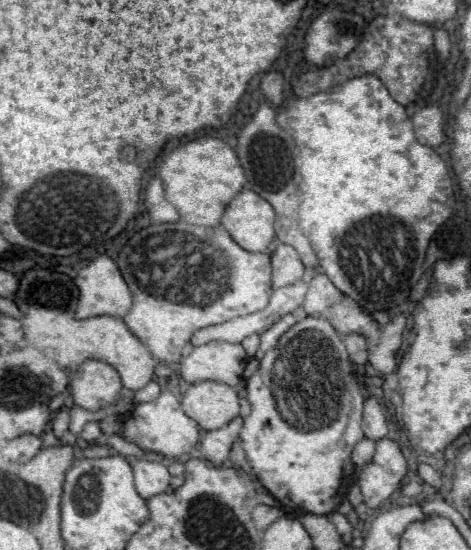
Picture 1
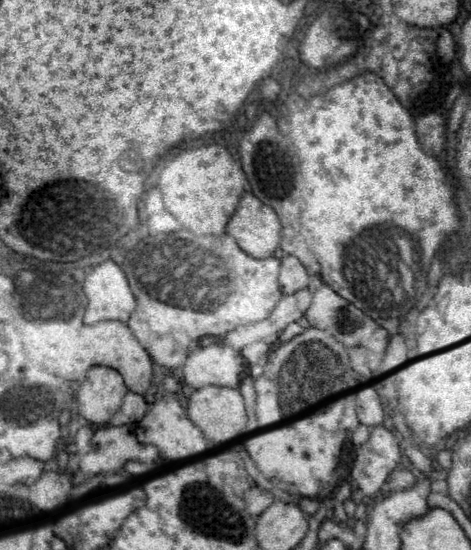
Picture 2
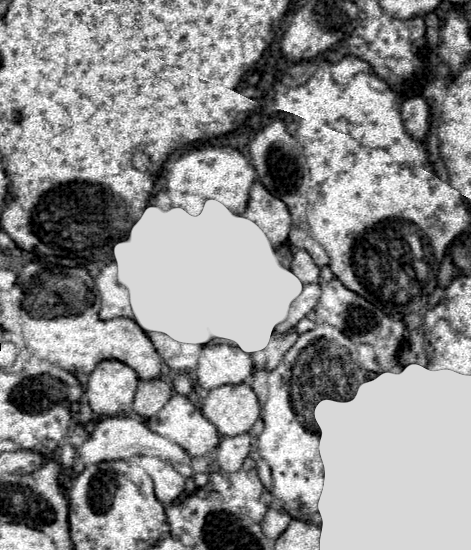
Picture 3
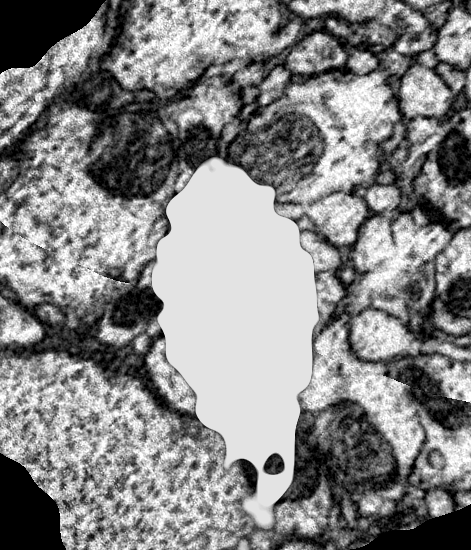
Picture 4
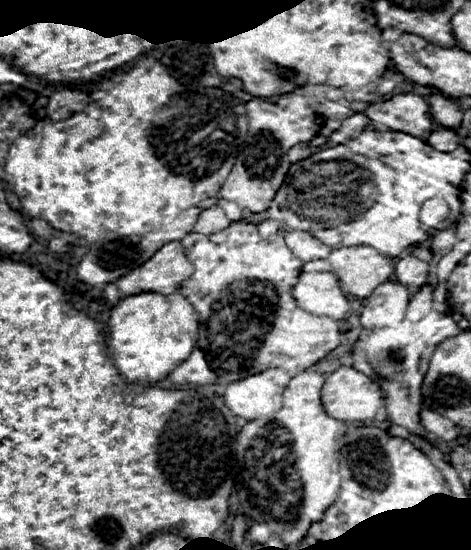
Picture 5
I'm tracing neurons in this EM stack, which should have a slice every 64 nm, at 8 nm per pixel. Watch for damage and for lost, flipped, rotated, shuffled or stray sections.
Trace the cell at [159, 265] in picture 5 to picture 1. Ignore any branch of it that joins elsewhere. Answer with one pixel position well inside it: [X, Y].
[249, 220]

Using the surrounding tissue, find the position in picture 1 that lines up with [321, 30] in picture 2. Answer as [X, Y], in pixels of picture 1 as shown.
[320, 28]

